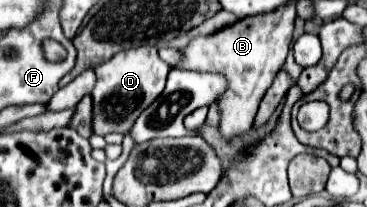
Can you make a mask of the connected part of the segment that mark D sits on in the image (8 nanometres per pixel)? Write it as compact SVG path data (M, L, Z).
M140 46L118 52L108 62L96 66L94 72L98 80L92 90L92 132L106 136L110 132L126 134L132 128L136 114L148 108L162 94L170 66L158 58L154 46Z

